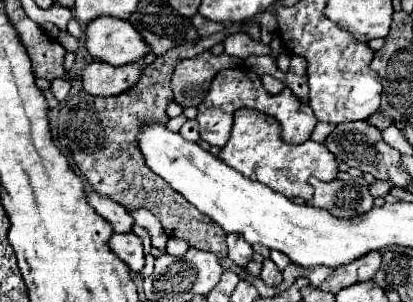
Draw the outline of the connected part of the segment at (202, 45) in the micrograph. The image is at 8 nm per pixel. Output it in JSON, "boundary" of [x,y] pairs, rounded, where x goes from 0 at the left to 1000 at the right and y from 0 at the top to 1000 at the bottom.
{"boundary":[[[605,66],[596,79],[562,79],[547,86],[538,106],[523,106],[513,119],[489,119],[475,136],[431,146],[402,179],[383,185],[368,212],[344,225],[344,252],[334,278],[310,291],[310,305],[295,305],[286,318],[247,325],[247,318],[218,318],[208,305],[194,305],[184,318],[160,325],[136,358],[121,364],[121,430],[131,470],[150,497],[160,497],[174,530],[184,536],[189,563],[213,589],[218,616],[276,669],[295,675],[305,695],[354,689],[363,695],[397,748],[397,768],[407,781],[426,781],[450,795],[460,815],[484,828],[508,828],[518,841],[547,848],[547,775],[518,728],[508,728],[499,709],[479,702],[460,669],[450,669],[431,636],[421,636],[387,583],[378,583],[349,536],[329,457],[344,404],[402,404],[402,351],[416,331],[416,291],[412,258],[416,232],[436,199],[465,192],[499,166],[508,166],[518,146],[538,139],[547,119],[567,106],[591,106],[615,132],[630,132],[630,79],[620,66]]]}

